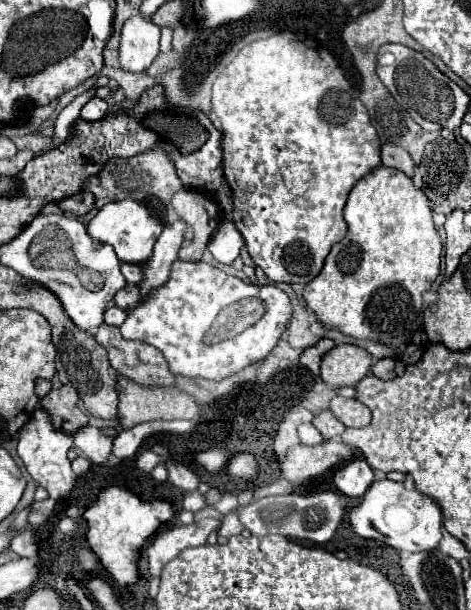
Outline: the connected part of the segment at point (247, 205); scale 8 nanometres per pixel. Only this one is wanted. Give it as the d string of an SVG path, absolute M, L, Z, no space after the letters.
M280 31L274 33L268 39L258 39L244 47L236 59L218 75L214 83L214 93L212 93L212 111L220 117L222 121L222 149L224 149L224 177L232 189L232 201L234 201L234 225L242 233L244 243L248 247L248 253L252 261L266 273L266 277L274 283L310 283L320 269L324 267L324 259L330 253L332 245L342 241L346 237L348 225L344 221L344 205L348 199L348 193L352 187L372 169L382 165L380 159L380 139L376 135L374 125L370 123L370 115L362 101L358 99L358 91L348 83L344 77L340 65L336 59L320 47L316 41L306 39L302 35L294 35L292 31Z

